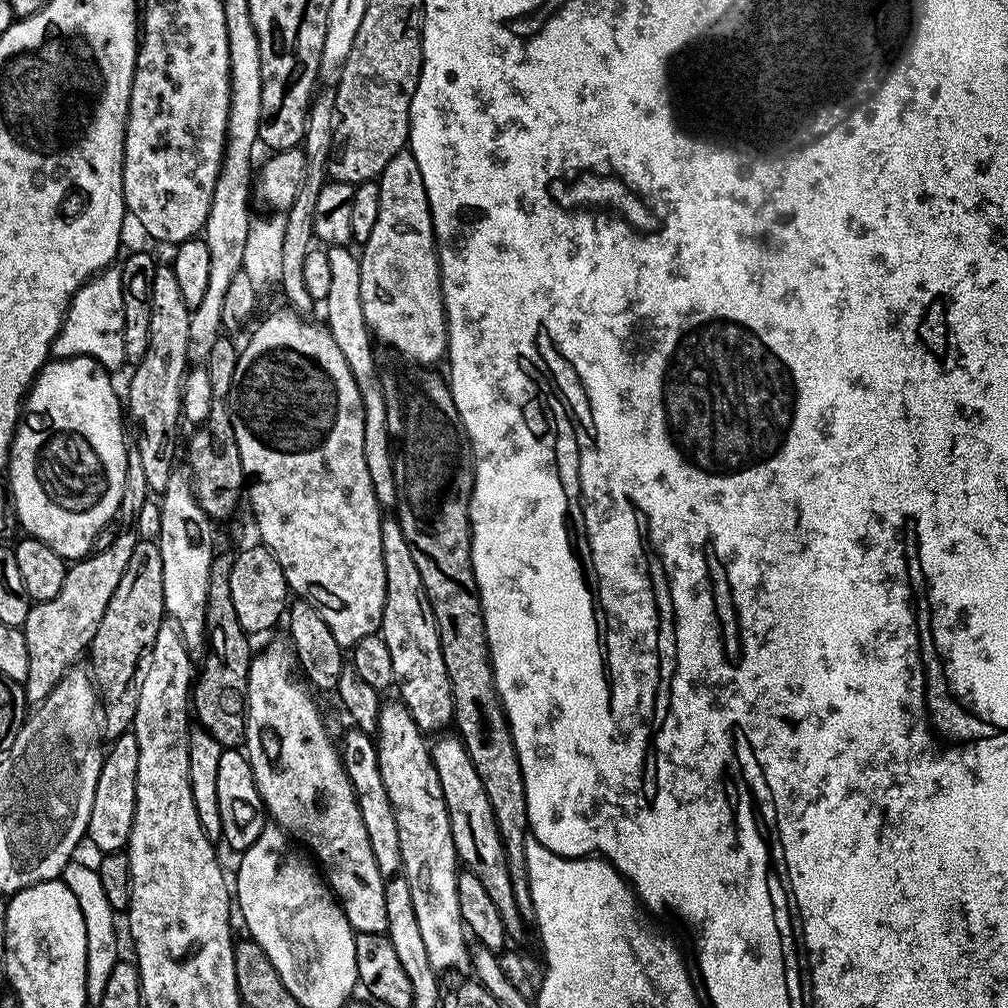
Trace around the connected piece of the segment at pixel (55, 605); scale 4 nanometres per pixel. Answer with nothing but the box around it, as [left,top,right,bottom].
[22,530,138,706]

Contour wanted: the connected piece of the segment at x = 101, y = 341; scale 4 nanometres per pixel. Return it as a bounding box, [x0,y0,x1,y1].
[51,266,125,370]

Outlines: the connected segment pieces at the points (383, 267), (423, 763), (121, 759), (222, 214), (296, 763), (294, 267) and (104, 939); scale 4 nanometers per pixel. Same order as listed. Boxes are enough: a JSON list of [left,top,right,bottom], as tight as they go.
[[360,150,448,366],[374,702,470,974],[87,730,138,853],[188,14,262,362],[246,643,387,933],[279,86,336,314],[63,862,121,1006]]

